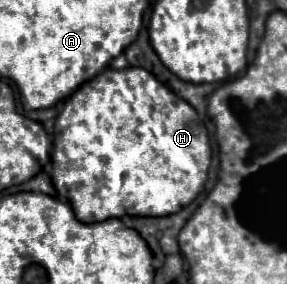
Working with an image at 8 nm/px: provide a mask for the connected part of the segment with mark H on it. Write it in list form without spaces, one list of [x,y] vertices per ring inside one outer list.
[[[105,68],[103,72],[99,72],[93,80],[85,82],[65,104],[63,112],[57,116],[55,122],[55,131],[53,134],[53,151],[51,154],[53,170],[51,172],[51,180],[55,186],[57,195],[65,198],[71,208],[75,210],[77,218],[81,222],[101,222],[107,218],[121,218],[125,216],[167,216],[167,214],[175,214],[179,212],[183,206],[191,204],[197,194],[203,190],[207,180],[207,173],[211,164],[211,146],[209,144],[209,134],[205,124],[201,122],[201,118],[197,116],[195,108],[191,104],[187,104],[183,98],[179,98],[171,88],[167,88],[163,82],[159,82],[151,72],[147,72],[145,68],[123,68],[123,70],[113,70],[113,68]]]

